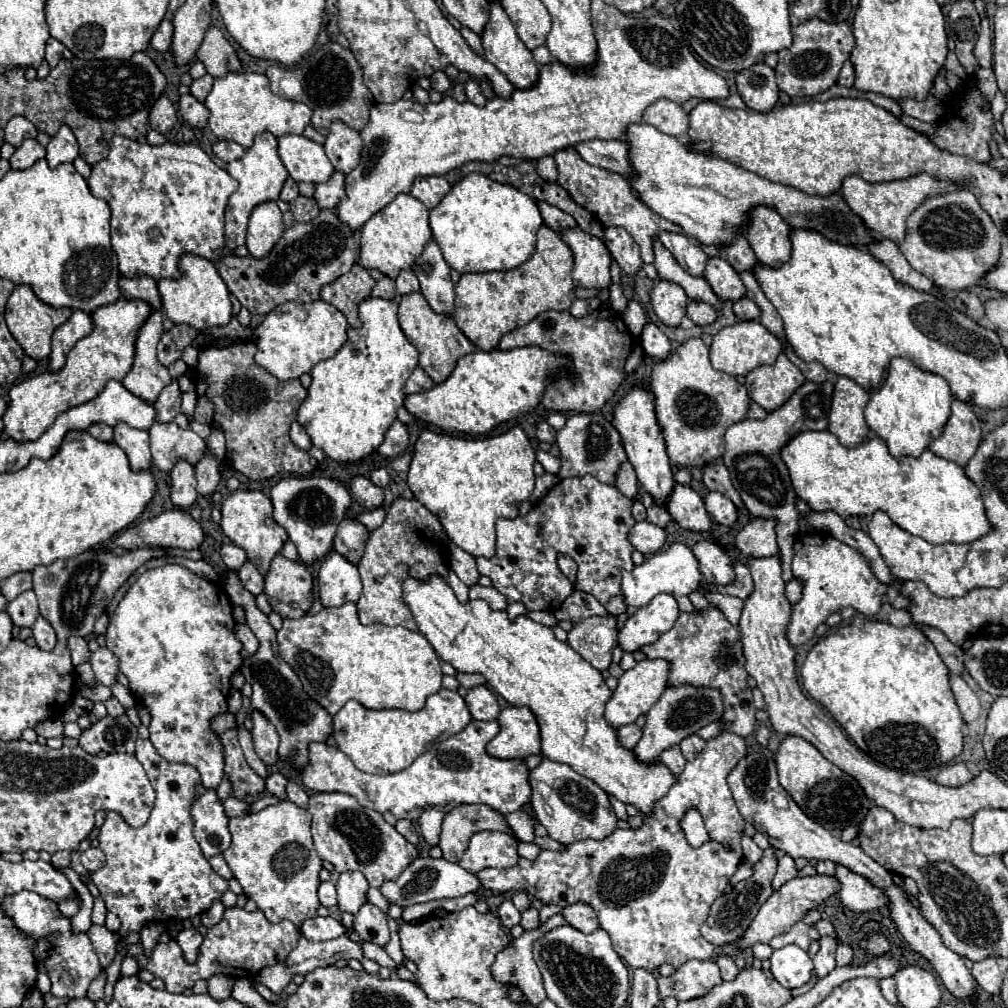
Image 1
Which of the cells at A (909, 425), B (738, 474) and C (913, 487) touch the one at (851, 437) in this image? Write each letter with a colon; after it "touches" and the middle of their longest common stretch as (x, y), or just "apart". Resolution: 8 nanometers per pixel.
A: touches (863, 413)
B: touches (831, 404)
C: touches (841, 442)

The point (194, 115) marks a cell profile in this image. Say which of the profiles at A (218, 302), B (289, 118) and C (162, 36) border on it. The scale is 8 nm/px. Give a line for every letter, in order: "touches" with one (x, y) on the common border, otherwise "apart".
A: apart
B: touches (209, 113)
C: apart

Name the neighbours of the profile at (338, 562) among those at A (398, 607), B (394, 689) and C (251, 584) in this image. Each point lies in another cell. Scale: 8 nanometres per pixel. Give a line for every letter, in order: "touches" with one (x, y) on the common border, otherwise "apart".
A: touches (361, 582)
B: touches (341, 604)
C: apart

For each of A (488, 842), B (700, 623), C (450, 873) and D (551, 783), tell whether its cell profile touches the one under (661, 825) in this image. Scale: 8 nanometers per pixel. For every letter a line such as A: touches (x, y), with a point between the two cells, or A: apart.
A: touches (499, 867)
B: touches (735, 733)
C: touches (478, 881)
D: touches (594, 839)

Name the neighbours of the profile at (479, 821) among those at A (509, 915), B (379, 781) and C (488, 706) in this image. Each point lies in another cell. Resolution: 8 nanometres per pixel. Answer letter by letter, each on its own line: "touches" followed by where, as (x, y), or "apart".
A: apart
B: touches (477, 803)
C: apart

